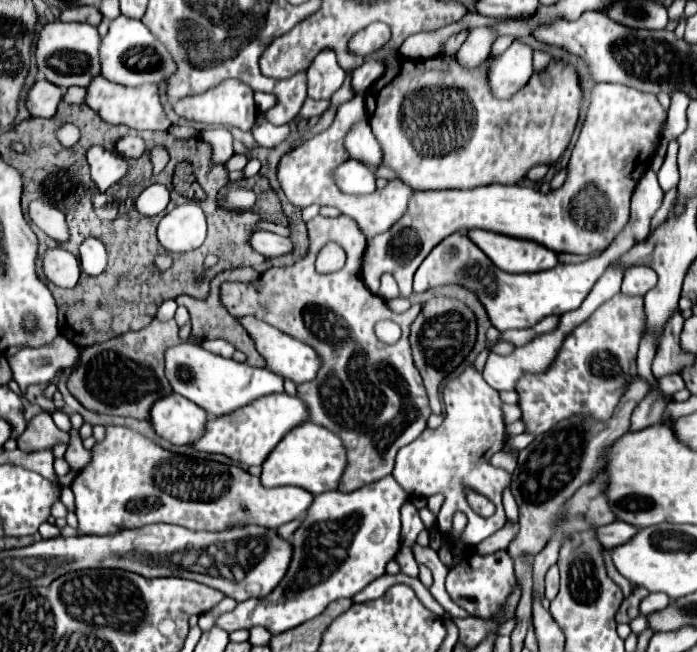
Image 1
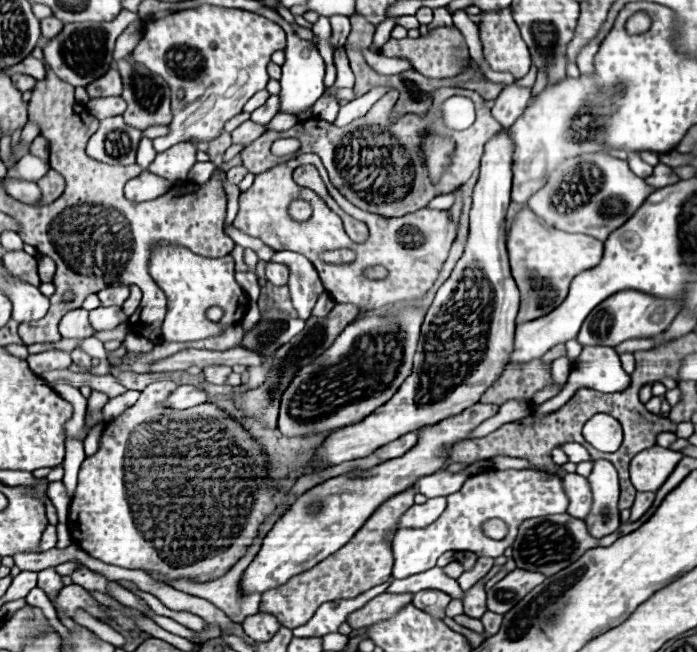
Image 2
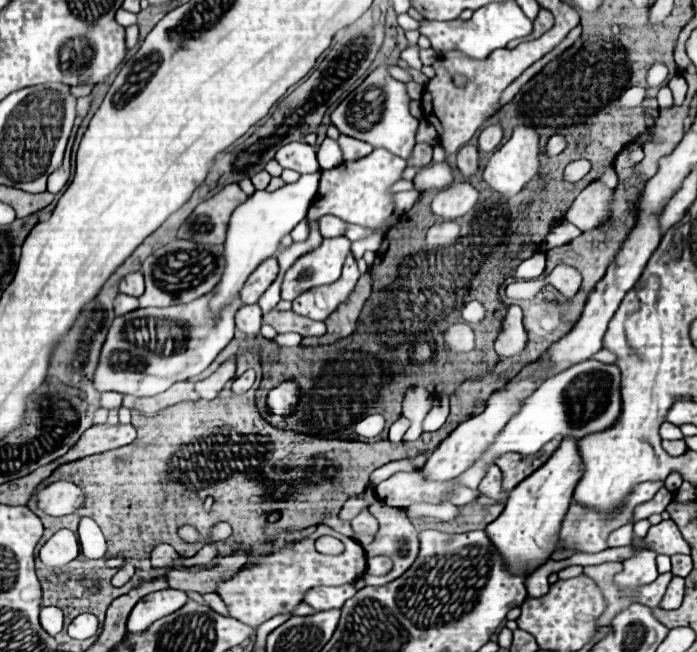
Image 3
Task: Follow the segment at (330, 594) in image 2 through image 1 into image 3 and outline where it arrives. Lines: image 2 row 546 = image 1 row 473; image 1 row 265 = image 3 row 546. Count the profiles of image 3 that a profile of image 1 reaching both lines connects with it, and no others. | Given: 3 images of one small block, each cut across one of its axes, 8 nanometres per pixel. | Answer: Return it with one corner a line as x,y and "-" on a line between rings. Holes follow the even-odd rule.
320,524
314,534
310,534
306,540
296,542
292,548
278,550
268,556
256,558
246,570
240,570
234,574
228,582
222,582
218,586
220,598
228,606
228,614
248,626
260,626
262,622
278,616
278,614
292,614
294,606
302,602
304,592
314,586
340,586
350,584
356,578
360,578
366,570
366,556
362,546
356,540
350,540
348,536
338,534
330,526
-
320,536
334,536
344,542
344,552
340,556
324,556
318,554
314,548
314,542

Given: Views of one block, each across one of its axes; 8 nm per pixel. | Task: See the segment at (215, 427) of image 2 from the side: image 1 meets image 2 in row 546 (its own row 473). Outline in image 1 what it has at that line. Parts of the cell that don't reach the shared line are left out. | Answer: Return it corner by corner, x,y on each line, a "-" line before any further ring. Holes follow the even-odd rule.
110,425
106,428
106,438
104,442
98,442
94,446
94,458
92,462
76,476
76,480
72,482
72,492
76,496
76,516
78,516
78,524
80,524
80,532
82,534
114,534
114,532
120,532
120,530
130,530
130,528
142,528
142,526
148,526
148,524
158,524
158,522
164,522
164,524
178,524
178,526
184,526
188,530
210,530
210,532
220,532
220,530
226,530
226,528
234,528
234,526
246,526
246,524
258,524
258,526
264,526
264,528
278,528
290,520
296,520
300,516
306,514
308,506
312,504
314,496
310,492
306,492
304,488
298,488
298,486
278,486
278,488
264,488
260,484
260,478
256,476
250,476
244,468
240,466
226,466
226,464
220,464
220,462
214,462
214,460
200,460
200,458
194,458
194,456
182,456
182,454
172,454
170,450
164,450
160,448
158,444
154,444
152,435
153,428
148,428
148,436
142,436
126,426

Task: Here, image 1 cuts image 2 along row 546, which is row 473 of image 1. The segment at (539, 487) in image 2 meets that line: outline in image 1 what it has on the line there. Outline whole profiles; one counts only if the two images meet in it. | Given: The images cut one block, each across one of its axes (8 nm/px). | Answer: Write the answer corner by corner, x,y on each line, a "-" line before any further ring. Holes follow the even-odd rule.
476,366
464,368
456,378
448,380
444,390
444,422
436,430
424,430
414,442
404,446
396,456
396,466
392,476
406,490
410,498
428,498
442,492
444,504
438,512
438,528
442,534
450,532
450,520
456,512
468,516
468,526
462,534
462,540
468,546
480,544
484,538
492,536
506,522
502,508
502,490
510,484
510,474
506,470
490,466
490,456
500,452
500,444
506,440
506,424
502,416
502,400
494,388
490,388
478,372
-
464,488
474,488
484,494
496,506
496,514
490,518
478,516
466,502

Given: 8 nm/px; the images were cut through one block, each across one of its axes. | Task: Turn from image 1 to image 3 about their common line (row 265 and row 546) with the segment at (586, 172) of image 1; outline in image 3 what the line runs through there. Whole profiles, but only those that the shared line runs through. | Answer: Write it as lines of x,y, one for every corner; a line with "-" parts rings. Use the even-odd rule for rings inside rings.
376,504
376,518
380,520
380,530
374,540
364,546
364,550
366,554
382,554
392,558
394,568
384,576
364,575
368,586
382,586
396,580
402,572
406,572
406,568
410,568
410,564
414,564
420,552
418,532
402,510

